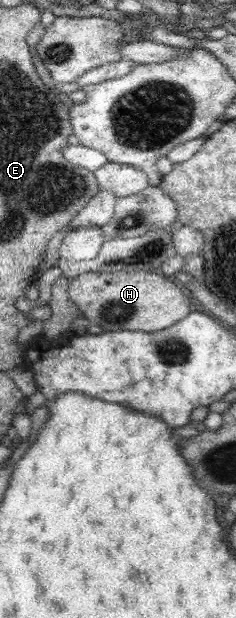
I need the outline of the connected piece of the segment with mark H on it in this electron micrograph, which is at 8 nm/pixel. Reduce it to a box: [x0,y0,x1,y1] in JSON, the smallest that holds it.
[68,272,190,332]

